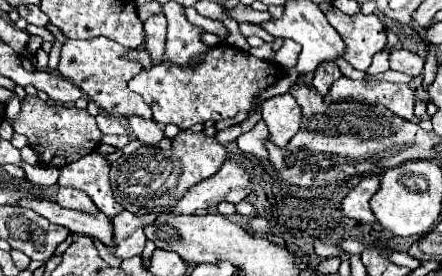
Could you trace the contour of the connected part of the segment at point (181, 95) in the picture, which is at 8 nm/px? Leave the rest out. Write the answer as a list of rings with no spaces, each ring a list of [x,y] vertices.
[[[218,45],[214,47],[214,55],[208,55],[208,61],[204,61],[204,65],[196,69],[196,73],[188,73],[188,69],[166,73],[140,73],[128,83],[128,87],[134,93],[142,95],[142,99],[150,105],[156,123],[174,123],[180,129],[190,129],[196,123],[230,119],[238,111],[248,113],[252,109],[254,97],[274,85],[280,75],[282,69],[274,67],[272,63],[260,61],[234,47]]]

